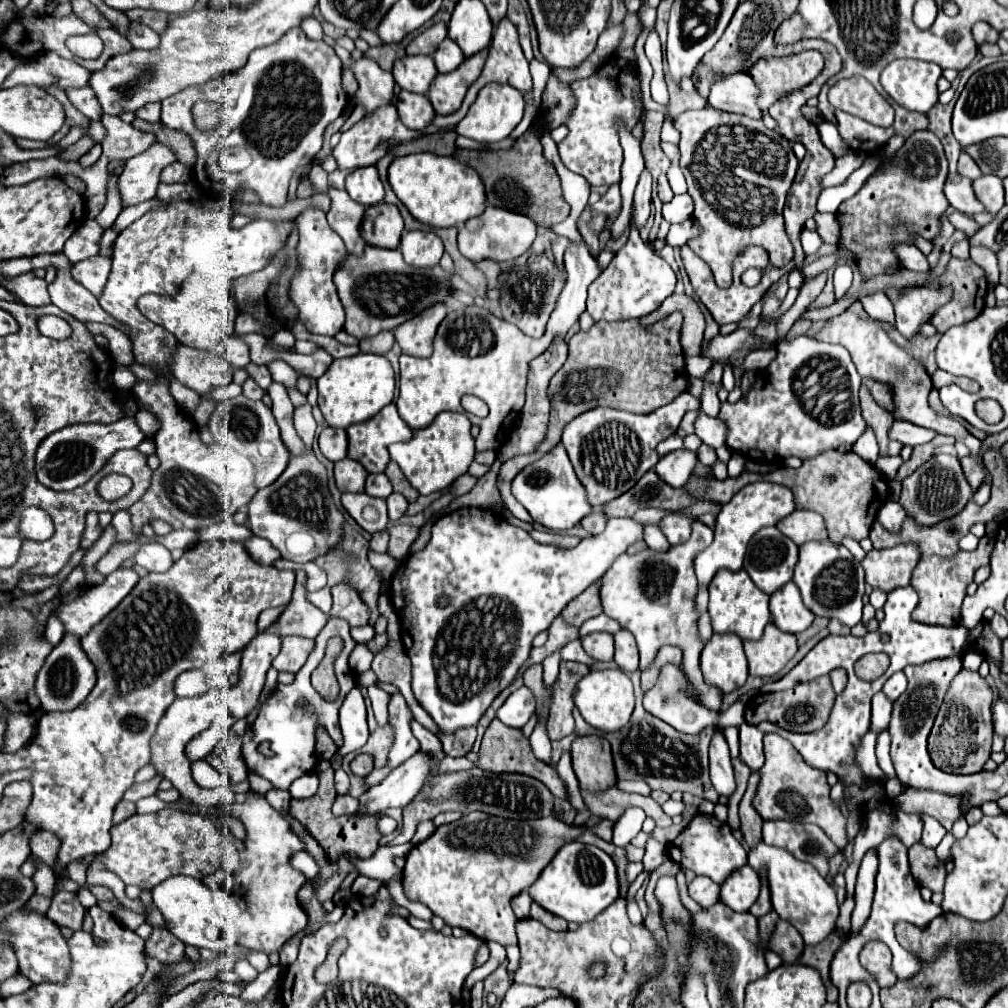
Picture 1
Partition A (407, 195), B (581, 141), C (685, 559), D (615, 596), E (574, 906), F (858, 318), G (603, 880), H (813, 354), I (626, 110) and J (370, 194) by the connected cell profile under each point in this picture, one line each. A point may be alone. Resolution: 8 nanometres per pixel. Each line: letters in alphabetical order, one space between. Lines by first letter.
A
B I
C D
E G
F
H
J

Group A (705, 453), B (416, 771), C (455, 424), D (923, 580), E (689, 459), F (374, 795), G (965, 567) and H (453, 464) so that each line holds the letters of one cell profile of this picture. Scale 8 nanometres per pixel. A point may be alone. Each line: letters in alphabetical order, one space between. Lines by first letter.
A
B F
C H
D G
E

